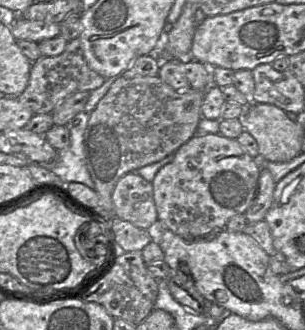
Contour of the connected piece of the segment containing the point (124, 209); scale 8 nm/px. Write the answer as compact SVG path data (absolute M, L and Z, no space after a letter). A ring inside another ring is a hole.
M129 172L116 183L112 192L113 217L149 229L157 221L152 183Z

